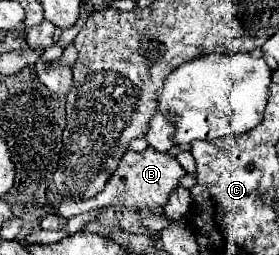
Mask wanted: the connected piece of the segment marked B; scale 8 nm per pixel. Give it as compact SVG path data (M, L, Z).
M146 148L142 152L126 152L116 168L116 172L112 174L112 178L108 180L106 188L102 192L98 192L94 198L90 200L62 200L58 214L64 218L82 214L82 212L92 212L104 206L124 206L124 208L132 208L132 210L152 210L152 208L164 208L170 194L180 186L180 178L186 176L186 170L176 162L176 158L156 152L152 148Z

